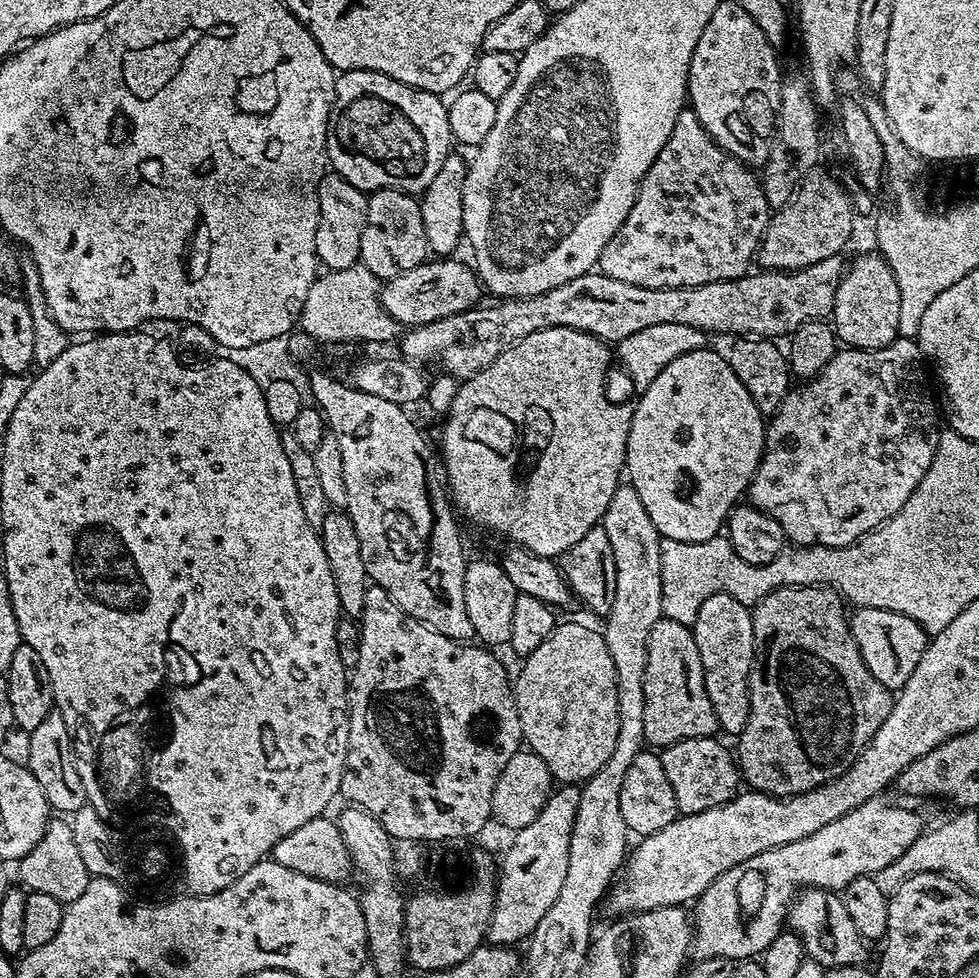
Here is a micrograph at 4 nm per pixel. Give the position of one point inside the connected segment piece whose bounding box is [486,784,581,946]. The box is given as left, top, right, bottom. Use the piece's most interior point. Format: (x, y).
(547, 839)

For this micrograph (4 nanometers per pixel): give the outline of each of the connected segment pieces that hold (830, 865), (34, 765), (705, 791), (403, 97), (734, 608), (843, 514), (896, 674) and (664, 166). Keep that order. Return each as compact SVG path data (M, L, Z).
M883 795L870 798L862 802L862 806L830 822L824 832L816 832L814 836L771 848L762 854L754 854L754 858L746 858L746 862L726 870L726 874L710 882L710 886L694 904L695 959L705 960L721 956L733 962L744 962L749 958L759 957L781 934L781 929L785 927L788 919L788 910L801 889L842 890L847 884L854 882L854 878L876 876L883 868L888 868L891 864L893 867L925 831L926 825L920 821L920 816L914 809L903 808L900 804L891 804L884 799Z
M54 710L46 718L42 718L42 723L34 726L34 730L26 736L26 767L34 774L34 778L38 778L38 786L42 786L42 794L46 794L49 809L56 814L71 814L89 803L88 788L76 765L76 752L72 749L72 732L68 729L64 716L63 711Z
M710 736L686 738L676 744L669 744L659 753L666 778L670 778L670 786L674 786L677 809L683 815L716 808L737 795L741 787L742 777L733 753L731 756L718 741Z
M370 70L341 72L336 78L332 113L328 119L328 158L331 171L358 191L371 194L383 188L423 194L434 182L442 162L450 154L454 137L448 121L448 105L437 93L418 90Z
M723 592L722 594L714 594L710 598L706 598L706 602L702 602L702 606L696 612L696 620L690 626L694 634L694 642L698 642L698 654L702 658L702 670L704 671L704 681L706 682L706 694L710 698L710 706L714 706L714 714L716 715L716 723L719 731L729 732L732 738L739 737L742 730L746 730L746 718L750 718L750 698L748 697L748 676L752 672L752 659L754 658L754 626L752 625L752 614L749 605L738 602L738 598L734 598L730 594Z
M897 338L885 348L841 347L837 351L836 357L819 374L796 386L800 388L793 387L779 410L772 413L767 421L764 430L764 442L767 447L765 447L764 456L756 468L756 473L752 476L746 496L752 507L770 514L770 518L774 518L774 522L778 522L782 526L785 537L793 545L821 544L824 548L847 548L849 544L855 544L866 533L872 532L891 519L893 514L908 501L910 494L914 494L914 490L918 486L918 482L922 482L926 470L930 470L930 462L934 458L936 447L940 441L942 416L938 411L938 400L934 395L933 385L932 388L928 385L930 372L925 364L926 357L915 339L904 339Z
M857 607L855 611L851 613L850 623L862 662L866 662L870 674L874 674L882 686L890 690L900 689L906 678L914 674L914 666L918 666L922 654L928 649L929 633L918 622L914 622L914 618L906 618L906 614L898 614L894 610Z
M691 110L680 112L666 146L662 146L636 191L636 201L626 222L622 222L614 238L606 242L599 271L618 278L618 282L647 288L689 288L745 275L770 223L770 205L761 177L752 172L755 171L749 165L735 160L714 143Z

